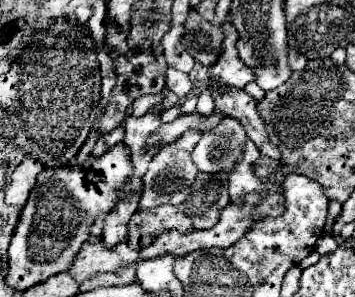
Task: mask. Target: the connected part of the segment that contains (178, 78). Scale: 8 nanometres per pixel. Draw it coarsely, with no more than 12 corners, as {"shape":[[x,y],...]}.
{"shape":[[168,67],[166,87],[184,99],[192,89],[186,73]]}

